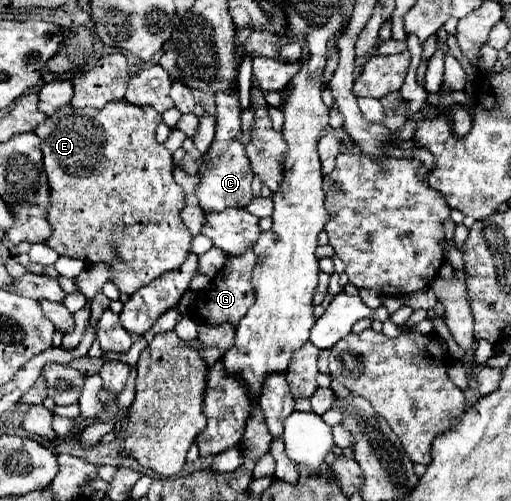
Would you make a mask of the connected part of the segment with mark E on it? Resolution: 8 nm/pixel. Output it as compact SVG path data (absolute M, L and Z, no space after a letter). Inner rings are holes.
M115 100L101 110L65 106L35 130L41 140L51 192L49 224L53 226L53 234L47 244L61 256L79 258L85 264L109 262L113 266L113 282L125 294L133 294L163 272L179 268L191 246L191 234L179 216L185 208L185 192L171 174L173 154L155 140L159 122L161 114L155 108Z

